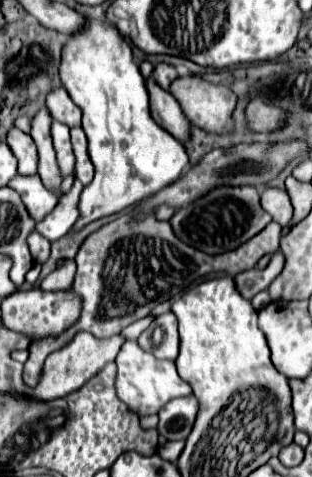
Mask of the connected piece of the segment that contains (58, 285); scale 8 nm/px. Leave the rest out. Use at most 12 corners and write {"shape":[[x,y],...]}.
{"shape":[[63,261],[41,281],[43,291],[59,291],[71,287],[75,263]]}

